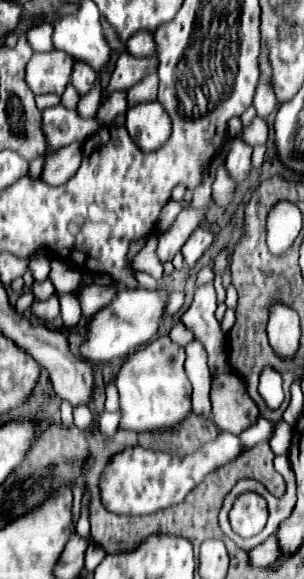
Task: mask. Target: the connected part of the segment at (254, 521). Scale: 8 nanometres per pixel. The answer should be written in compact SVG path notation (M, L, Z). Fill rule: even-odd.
M255 493L239 495L235 501L229 521L237 535L250 538L259 534L265 527L268 519L268 508L266 501Z

